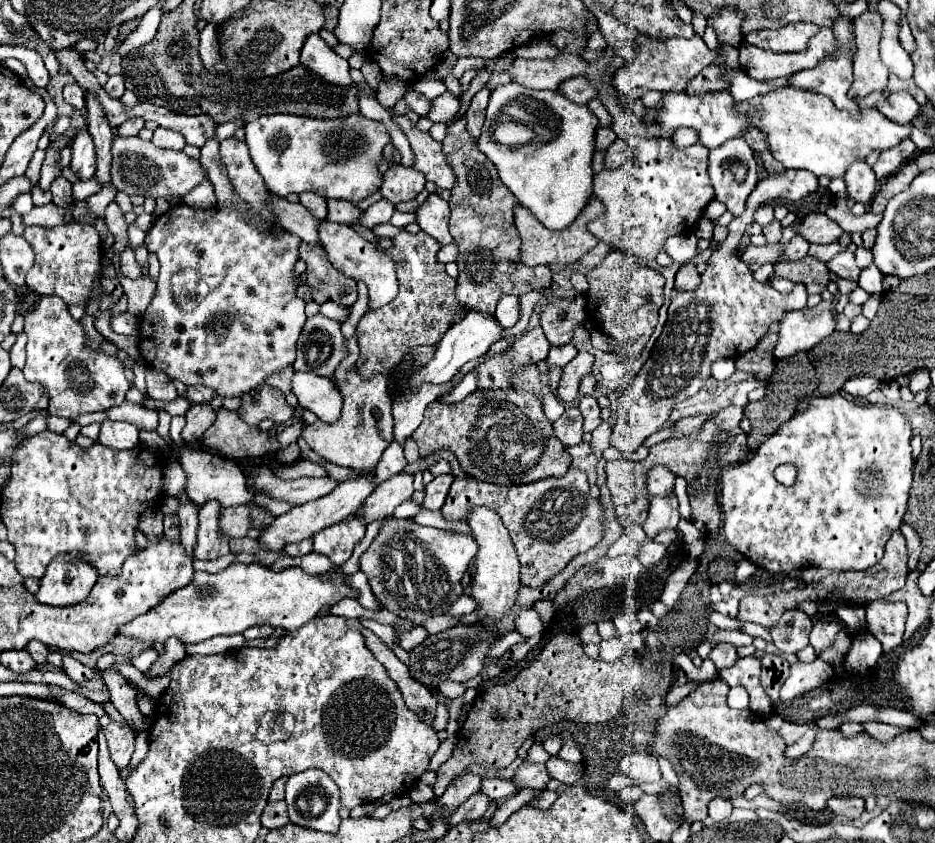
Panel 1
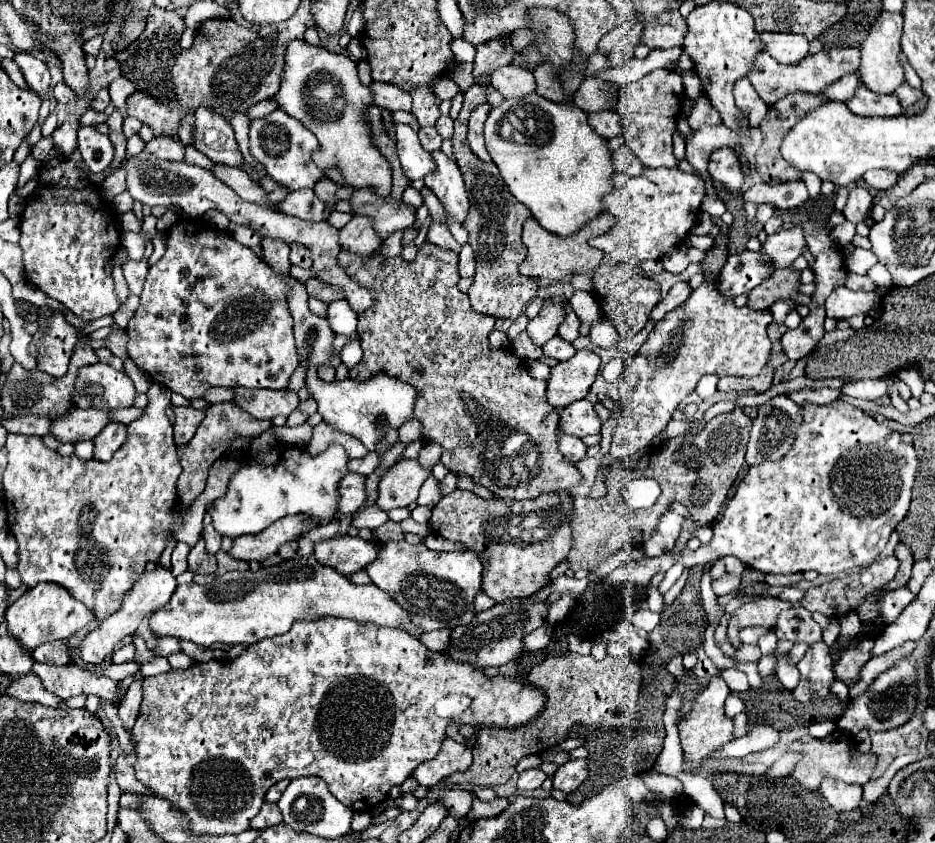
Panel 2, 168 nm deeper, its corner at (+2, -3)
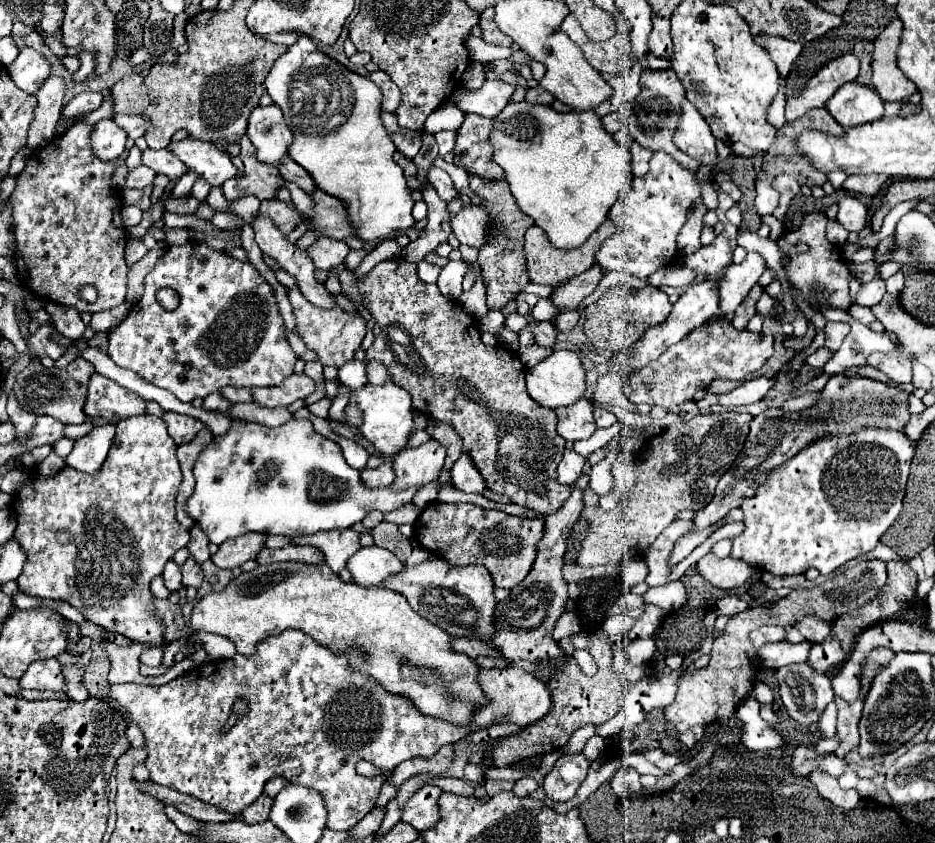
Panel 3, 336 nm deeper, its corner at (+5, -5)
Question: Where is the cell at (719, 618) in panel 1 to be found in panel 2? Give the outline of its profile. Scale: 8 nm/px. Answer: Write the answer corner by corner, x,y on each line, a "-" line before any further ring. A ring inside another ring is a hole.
745,627
745,629
739,629
739,639
741,639
741,643
757,643
759,635
763,635
767,631
773,631
773,629
767,629
767,627

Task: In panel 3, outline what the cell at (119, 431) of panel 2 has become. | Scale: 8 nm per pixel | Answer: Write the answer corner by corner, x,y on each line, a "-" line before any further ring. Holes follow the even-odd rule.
106,423
102,427
94,427
88,435
80,437
74,443
72,453
66,457
66,465
74,467
82,473
96,473
106,461
108,449
114,441
114,425

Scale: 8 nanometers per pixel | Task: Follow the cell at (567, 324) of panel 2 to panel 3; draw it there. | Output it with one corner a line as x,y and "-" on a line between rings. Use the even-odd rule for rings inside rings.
572,309
572,311
562,311
562,313
558,315
558,329
560,329
560,331
568,331
568,329
572,329
572,327
578,323
578,319
580,319
580,315
578,315
576,309

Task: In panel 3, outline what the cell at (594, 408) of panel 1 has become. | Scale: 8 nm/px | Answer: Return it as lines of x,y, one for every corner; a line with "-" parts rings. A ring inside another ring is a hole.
578,399
574,405
568,407
558,407
558,435
564,437
566,441
578,441
578,439
588,439
592,431
596,431
594,425
594,407
588,399

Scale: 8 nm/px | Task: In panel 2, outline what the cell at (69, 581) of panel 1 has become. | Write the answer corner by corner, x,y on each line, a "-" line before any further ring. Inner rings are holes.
39,583
33,589
29,589
23,597
19,597
11,605
11,609
7,609
5,619
7,619
9,633
13,637
17,637
31,651
37,645
43,645
47,641
71,637
81,627
95,621
95,613
79,599
73,599
73,595
69,595
69,591
65,591
65,587
61,587
57,583

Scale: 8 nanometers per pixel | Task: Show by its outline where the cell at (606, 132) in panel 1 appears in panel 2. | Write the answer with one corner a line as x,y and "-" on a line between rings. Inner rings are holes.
599,111
599,113
589,113
589,125
605,139
613,139
623,133
621,121
617,113
611,111

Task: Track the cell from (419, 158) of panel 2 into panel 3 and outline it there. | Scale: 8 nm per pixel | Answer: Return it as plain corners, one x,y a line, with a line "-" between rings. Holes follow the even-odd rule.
430,167
430,171
428,171
428,181
430,181
430,185
434,185
434,189
438,191
438,195
440,195
446,203
450,203
452,199
460,199
460,197
462,197
460,191
454,187
450,175
448,175
446,171
438,169
438,167

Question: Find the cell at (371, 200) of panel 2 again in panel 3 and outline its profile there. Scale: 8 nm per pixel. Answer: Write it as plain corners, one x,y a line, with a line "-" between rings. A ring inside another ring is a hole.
320,189
312,193
312,199
314,199
314,213
310,215
312,231
330,239
346,239
356,235
356,231
350,227
346,219
342,201
338,201
336,197
330,197

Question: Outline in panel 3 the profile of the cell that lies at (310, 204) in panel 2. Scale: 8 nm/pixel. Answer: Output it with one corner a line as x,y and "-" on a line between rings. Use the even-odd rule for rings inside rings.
278,199
262,201
260,209
258,209
258,215
268,217
284,235
294,231
298,217
302,217
296,209
292,209
290,205
286,205
284,201
278,201

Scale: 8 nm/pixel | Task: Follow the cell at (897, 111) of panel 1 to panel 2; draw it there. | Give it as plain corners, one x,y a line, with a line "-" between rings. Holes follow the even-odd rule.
863,85
855,91
853,99
845,101
847,107
863,117
897,117
903,115
903,107
895,95
877,95

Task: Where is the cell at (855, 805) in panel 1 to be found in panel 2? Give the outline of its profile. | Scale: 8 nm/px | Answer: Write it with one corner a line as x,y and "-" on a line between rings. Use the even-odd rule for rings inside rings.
825,779
819,787
819,793
839,813
855,811
861,803
861,787
859,785
847,785
847,783
837,781
837,779

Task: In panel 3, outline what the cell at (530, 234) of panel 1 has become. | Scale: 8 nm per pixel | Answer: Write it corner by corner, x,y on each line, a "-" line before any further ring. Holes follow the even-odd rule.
606,219
596,231
594,235
590,235
590,239
582,245
582,247
576,247
576,249
570,249
570,251
560,251
556,247
550,245
546,233
532,225
528,231
526,231
526,243
524,243
524,249
526,249
526,259
528,259
528,277
532,283
540,283
540,285
552,285
552,287
558,287
566,281
570,281
572,277
588,271
592,265
594,265
594,257
600,249
600,245
604,243
604,239
608,239
612,233
616,231
614,223
610,219

